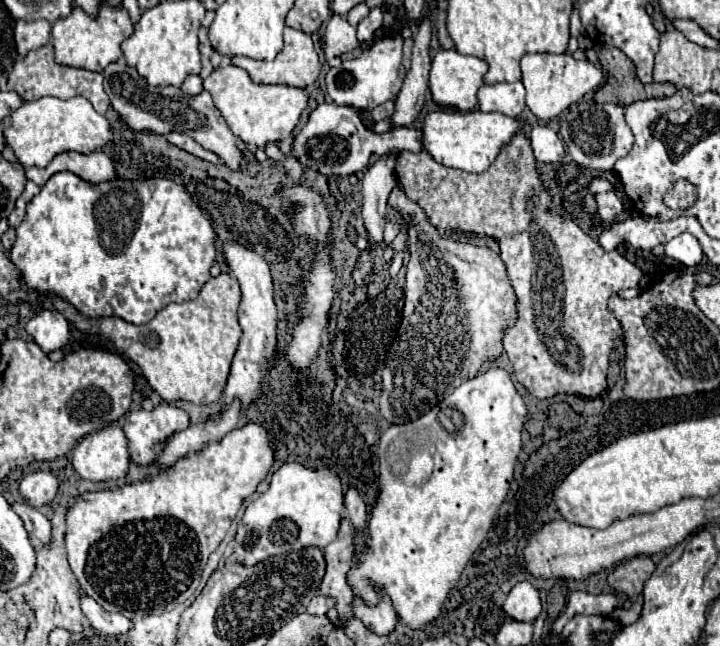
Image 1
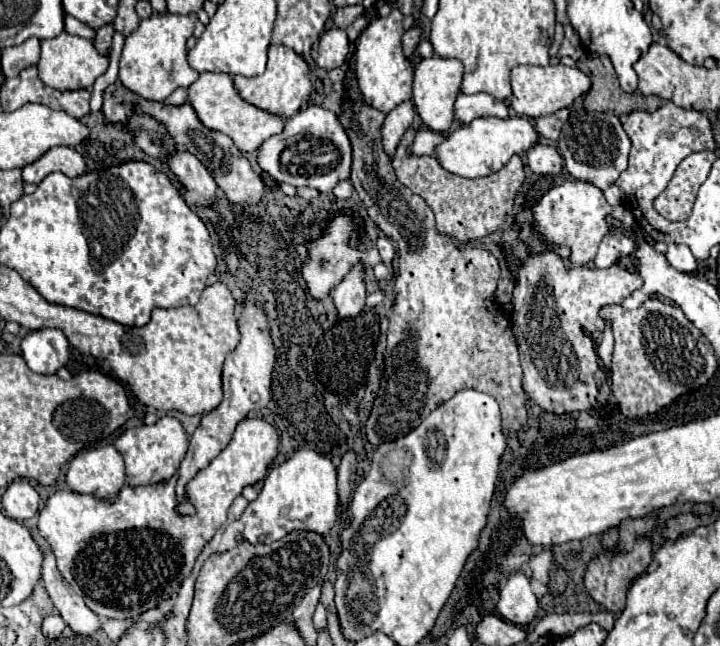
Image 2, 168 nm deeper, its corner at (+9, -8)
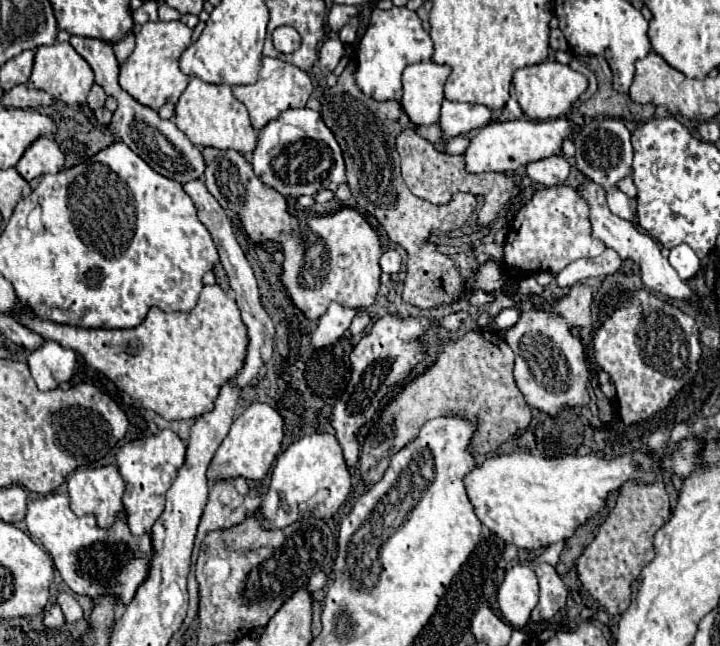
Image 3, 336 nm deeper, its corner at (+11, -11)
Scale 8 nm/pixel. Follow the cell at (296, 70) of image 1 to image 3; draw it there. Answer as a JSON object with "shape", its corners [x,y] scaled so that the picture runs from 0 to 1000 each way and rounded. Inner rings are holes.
{"shape":[[[365,88],[365,101],[363,101],[357,128],[324,135],[324,147],[343,166],[349,193],[354,200],[363,200],[363,197],[368,197],[368,190],[376,190],[379,184],[385,184],[385,178],[390,178],[390,172],[424,166],[432,144],[435,144],[435,128],[432,128],[429,116],[424,110],[418,110],[415,104],[410,104],[393,91],[382,91],[382,88]]]}

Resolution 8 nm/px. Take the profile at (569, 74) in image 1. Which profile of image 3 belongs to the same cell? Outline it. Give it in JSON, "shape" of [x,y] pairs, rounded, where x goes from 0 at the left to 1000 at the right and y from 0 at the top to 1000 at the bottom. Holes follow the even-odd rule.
{"shape":[[[754,94],[740,104],[718,107],[713,116],[713,132],[726,175],[738,187],[763,187],[782,181],[793,169],[801,150],[815,138],[815,119],[804,110],[796,110],[790,101],[779,101],[774,94]]]}

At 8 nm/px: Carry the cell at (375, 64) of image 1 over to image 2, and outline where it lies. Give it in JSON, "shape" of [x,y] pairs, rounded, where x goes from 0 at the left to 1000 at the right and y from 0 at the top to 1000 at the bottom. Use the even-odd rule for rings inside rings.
{"shape":[[[546,12],[546,19],[538,28],[521,28],[513,34],[513,40],[504,46],[504,53],[496,62],[496,124],[499,139],[507,149],[507,158],[529,173],[543,173],[557,158],[571,152],[571,127],[574,127],[574,90],[596,90],[601,87],[601,71],[596,62],[585,62],[574,80],[574,87],[560,84],[560,31],[563,25]]]}

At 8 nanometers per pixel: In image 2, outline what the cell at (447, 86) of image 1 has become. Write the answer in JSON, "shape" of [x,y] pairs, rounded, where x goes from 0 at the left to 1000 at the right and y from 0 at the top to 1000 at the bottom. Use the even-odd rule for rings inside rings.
{"shape":[[[610,87],[590,90],[576,105],[574,124],[574,161],[582,183],[604,204],[621,204],[629,192],[629,161],[638,149],[638,133],[643,124],[643,99],[638,93],[621,93]]]}

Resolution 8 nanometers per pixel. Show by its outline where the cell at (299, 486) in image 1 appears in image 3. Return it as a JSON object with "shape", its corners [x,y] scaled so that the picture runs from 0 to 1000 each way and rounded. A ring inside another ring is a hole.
{"shape":[[[454,670],[429,673],[401,689],[399,698],[393,698],[385,707],[376,732],[374,757],[363,769],[357,797],[360,797],[363,816],[371,822],[379,822],[388,816],[393,819],[421,803],[426,794],[443,803],[460,803],[479,779],[485,760],[488,760],[488,741],[468,680]]]}

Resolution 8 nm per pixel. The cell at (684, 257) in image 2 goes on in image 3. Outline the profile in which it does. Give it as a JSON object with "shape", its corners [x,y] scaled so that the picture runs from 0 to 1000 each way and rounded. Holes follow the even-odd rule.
{"shape":[[[957,379],[935,382],[929,392],[929,407],[949,435],[960,432],[971,420],[971,398],[965,395],[965,389]]]}

